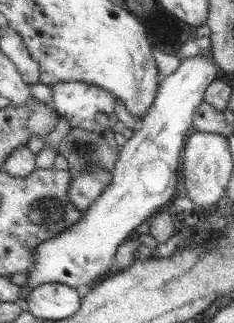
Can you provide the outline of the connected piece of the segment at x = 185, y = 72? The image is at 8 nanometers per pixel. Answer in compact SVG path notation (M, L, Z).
M202 54L183 58L180 65L158 84L153 106L132 136L119 146L112 181L73 226L38 245L33 253L33 266L26 271L27 280L20 286L21 294L16 303L23 306L28 293L42 284L58 282L68 287L90 287L90 281L96 280L112 265L116 247L126 235L174 195L182 143L197 108L204 102L206 87L216 80L218 73L214 65L212 58Z

